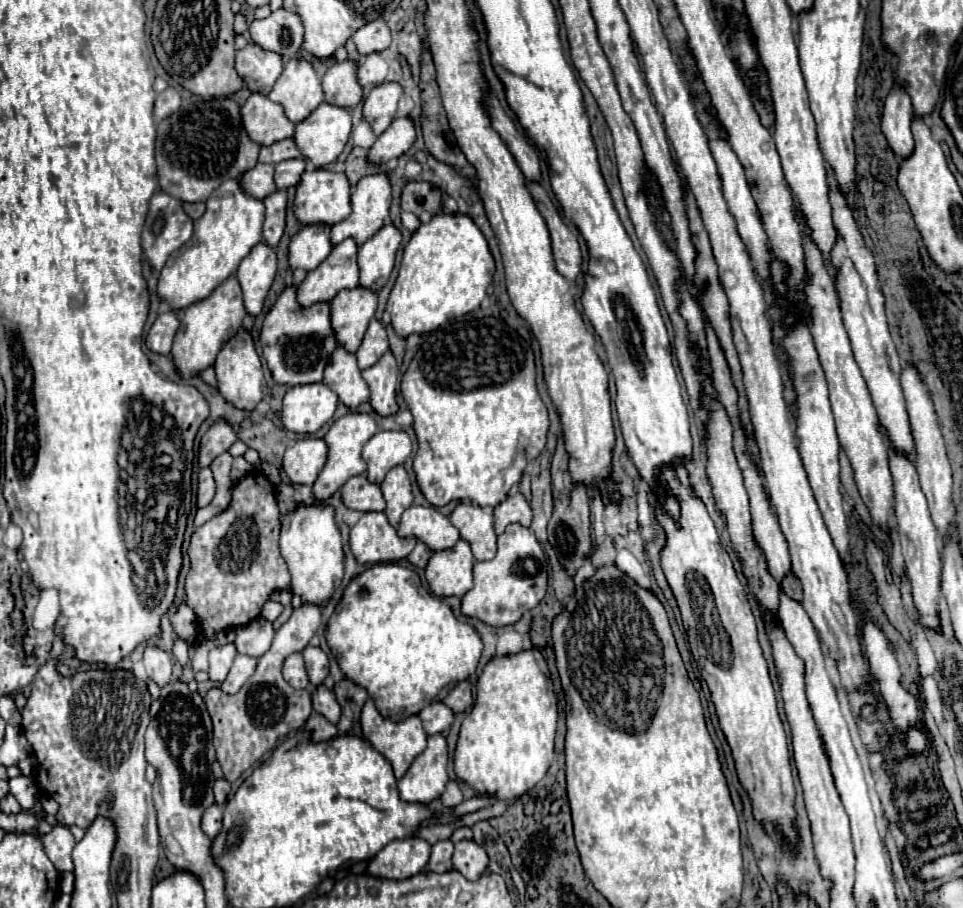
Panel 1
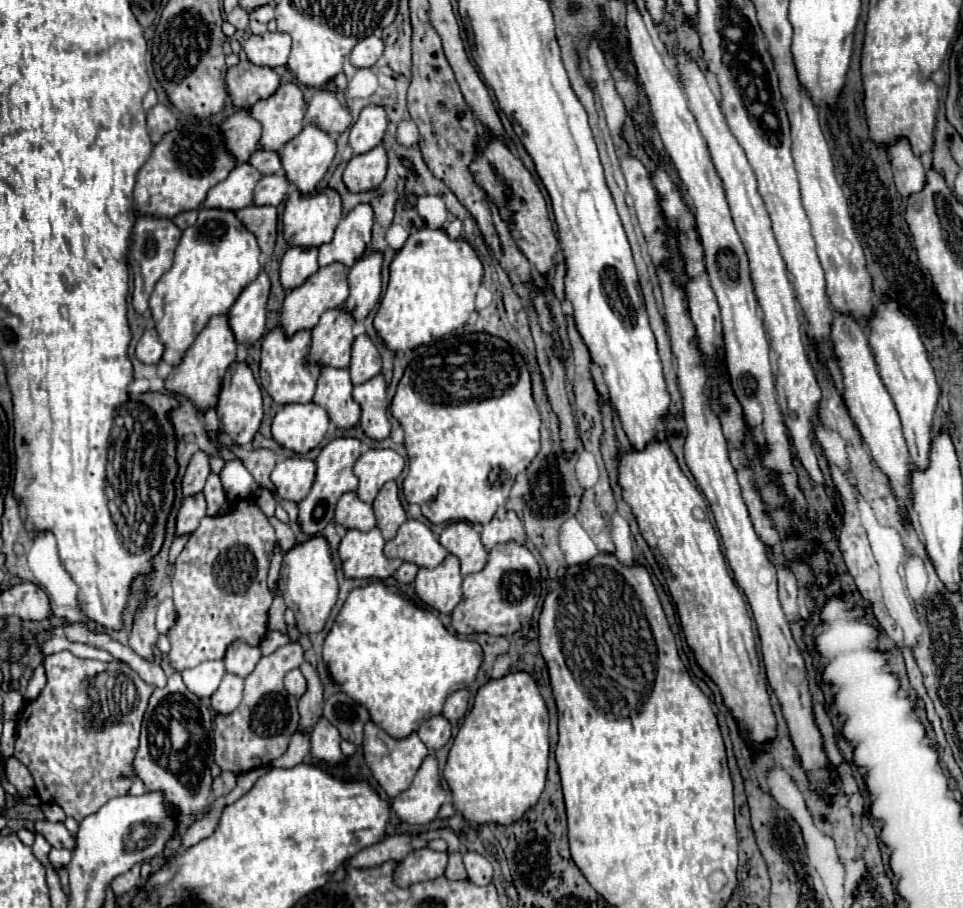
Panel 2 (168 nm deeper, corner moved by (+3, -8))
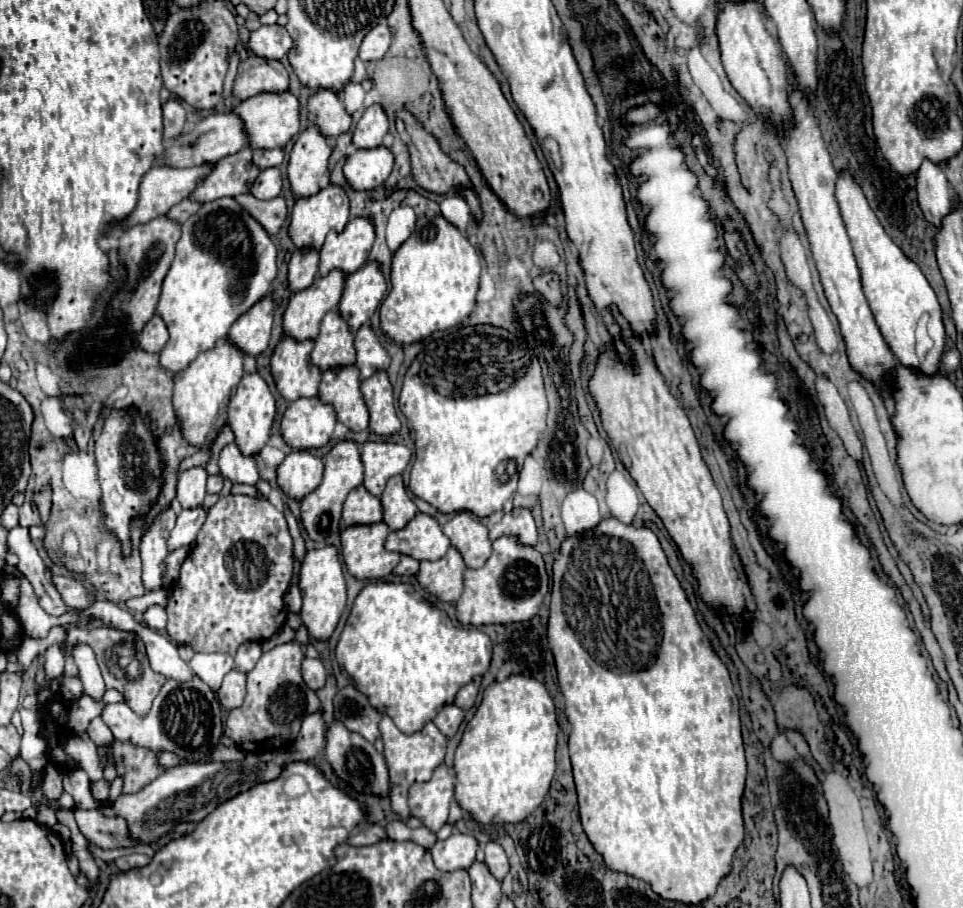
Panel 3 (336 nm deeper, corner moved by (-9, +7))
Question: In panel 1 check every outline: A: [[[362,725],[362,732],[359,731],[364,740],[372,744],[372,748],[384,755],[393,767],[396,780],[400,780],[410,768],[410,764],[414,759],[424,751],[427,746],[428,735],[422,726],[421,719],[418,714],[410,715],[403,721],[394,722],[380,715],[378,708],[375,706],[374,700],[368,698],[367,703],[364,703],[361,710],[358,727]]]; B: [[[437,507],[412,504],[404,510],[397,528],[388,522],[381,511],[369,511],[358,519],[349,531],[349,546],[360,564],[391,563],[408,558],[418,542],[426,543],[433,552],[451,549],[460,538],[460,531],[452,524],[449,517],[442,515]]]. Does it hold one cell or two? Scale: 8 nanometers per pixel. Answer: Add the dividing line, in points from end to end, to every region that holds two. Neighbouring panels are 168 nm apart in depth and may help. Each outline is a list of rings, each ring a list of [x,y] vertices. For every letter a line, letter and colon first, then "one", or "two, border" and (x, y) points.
A: one
B: two, border (397, 528), (396, 530), (402, 536), (412, 535), (419, 541)

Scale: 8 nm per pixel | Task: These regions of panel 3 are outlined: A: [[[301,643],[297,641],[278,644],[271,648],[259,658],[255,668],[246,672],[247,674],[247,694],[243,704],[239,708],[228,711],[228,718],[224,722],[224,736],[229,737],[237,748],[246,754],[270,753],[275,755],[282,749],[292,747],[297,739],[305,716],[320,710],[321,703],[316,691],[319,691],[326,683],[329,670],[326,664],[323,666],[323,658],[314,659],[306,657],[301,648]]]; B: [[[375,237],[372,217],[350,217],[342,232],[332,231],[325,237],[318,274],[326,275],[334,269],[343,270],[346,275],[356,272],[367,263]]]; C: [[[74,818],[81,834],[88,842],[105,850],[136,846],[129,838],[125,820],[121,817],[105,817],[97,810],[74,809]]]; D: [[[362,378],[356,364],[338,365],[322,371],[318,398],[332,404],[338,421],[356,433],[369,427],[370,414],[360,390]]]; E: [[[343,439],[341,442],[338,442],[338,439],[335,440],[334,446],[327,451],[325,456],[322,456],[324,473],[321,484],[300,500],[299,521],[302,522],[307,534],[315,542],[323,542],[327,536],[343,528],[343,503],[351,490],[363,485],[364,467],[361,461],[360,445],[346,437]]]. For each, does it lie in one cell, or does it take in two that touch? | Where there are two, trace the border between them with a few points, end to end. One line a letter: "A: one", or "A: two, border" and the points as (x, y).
A: two, border (306, 657), (301, 661), (301, 677), (315, 691)
B: one
C: one
D: one
E: one

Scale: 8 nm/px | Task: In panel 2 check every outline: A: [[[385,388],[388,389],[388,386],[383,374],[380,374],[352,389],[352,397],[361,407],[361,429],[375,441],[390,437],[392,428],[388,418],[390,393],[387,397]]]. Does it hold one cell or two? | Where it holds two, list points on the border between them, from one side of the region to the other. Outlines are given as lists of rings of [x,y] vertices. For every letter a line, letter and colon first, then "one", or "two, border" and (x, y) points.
A: one

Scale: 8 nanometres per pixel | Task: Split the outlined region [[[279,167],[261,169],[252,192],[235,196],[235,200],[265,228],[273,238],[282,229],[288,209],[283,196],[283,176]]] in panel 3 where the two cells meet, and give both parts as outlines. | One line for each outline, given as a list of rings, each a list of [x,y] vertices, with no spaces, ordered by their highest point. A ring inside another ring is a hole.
[[[279,167],[261,169],[260,176],[257,177],[250,193],[259,200],[276,198],[283,190],[283,176],[281,175]]]
[[[251,193],[241,194],[234,197],[273,238],[282,229],[288,209],[283,196],[259,200]]]

